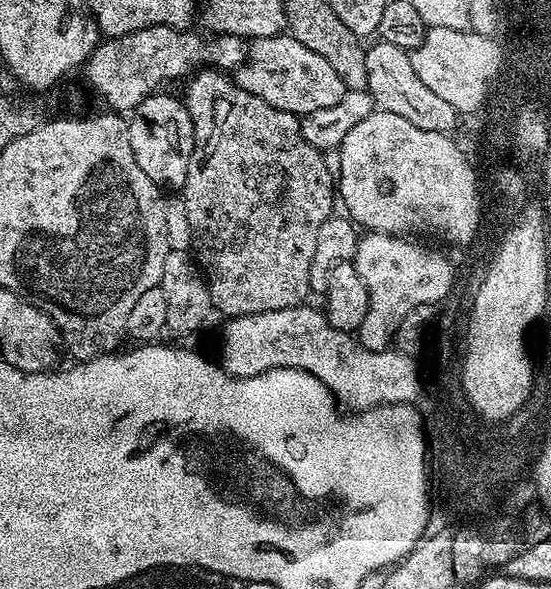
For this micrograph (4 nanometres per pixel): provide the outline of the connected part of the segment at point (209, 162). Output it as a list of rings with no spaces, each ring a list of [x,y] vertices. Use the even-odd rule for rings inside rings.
[[[202,67],[197,70],[189,78],[190,81],[186,85],[186,97],[184,96],[184,104],[188,115],[192,119],[192,131],[194,132],[194,146],[192,147],[192,155],[188,163],[188,175],[184,179],[184,183],[180,186],[180,196],[184,203],[184,209],[187,211],[188,227],[190,228],[190,239],[192,242],[192,253],[196,258],[197,264],[200,266],[201,272],[206,278],[206,286],[210,292],[210,298],[214,304],[215,310],[220,314],[223,313],[223,318],[229,319],[233,317],[256,315],[258,312],[278,311],[281,308],[296,308],[302,305],[302,300],[308,293],[310,288],[310,272],[312,271],[312,254],[316,251],[316,234],[320,231],[320,223],[324,223],[324,219],[328,219],[334,213],[334,202],[336,200],[336,177],[328,167],[323,150],[312,147],[312,143],[308,143],[308,139],[304,139],[302,134],[302,122],[297,113],[289,113],[288,111],[280,111],[276,107],[272,107],[268,103],[264,103],[264,99],[260,99],[256,95],[252,95],[248,91],[244,91],[233,81],[225,72],[219,71],[214,67]]]

